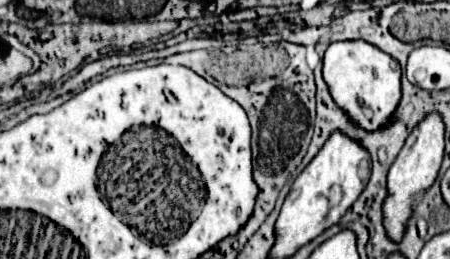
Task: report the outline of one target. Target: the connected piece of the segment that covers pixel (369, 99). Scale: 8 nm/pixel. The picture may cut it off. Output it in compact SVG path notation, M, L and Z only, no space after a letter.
M365 40L331 42L323 56L323 80L327 82L337 106L365 130L385 126L401 98L399 62Z

